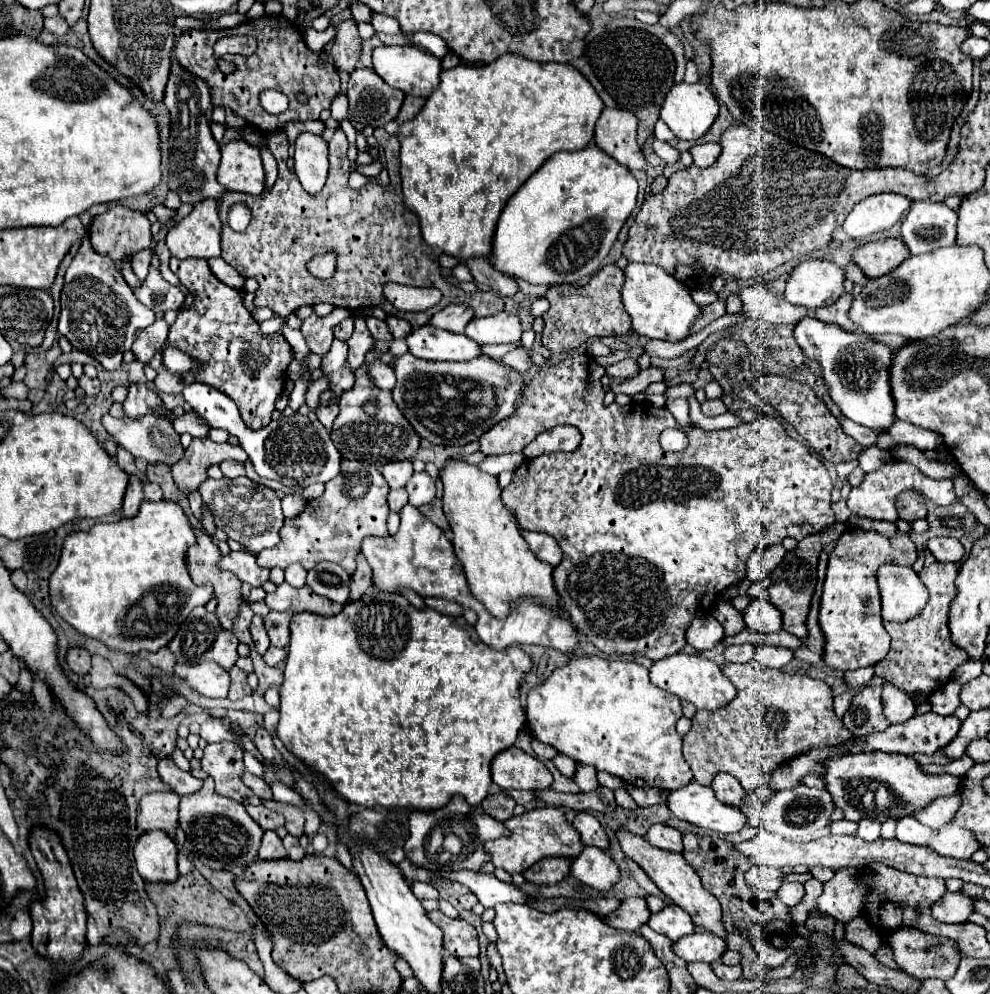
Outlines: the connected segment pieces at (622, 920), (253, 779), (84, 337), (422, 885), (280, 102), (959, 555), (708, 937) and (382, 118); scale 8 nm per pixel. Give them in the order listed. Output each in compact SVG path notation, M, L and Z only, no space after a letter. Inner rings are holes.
M625 898L613 914L603 916L601 920L611 928L619 928L625 932L637 932L637 928L649 920L647 902L645 898Z
M245 772L245 774L243 774L243 782L245 782L245 786L247 786L249 790L253 790L253 792L263 800L263 802L273 800L271 788L269 788L269 784L265 784L265 780L261 780L261 778L257 778L257 776Z
M85 236L65 274L65 284L61 290L59 334L65 336L73 344L73 348L93 356L105 370L113 372L121 368L123 354L131 350L139 332L153 322L153 310L147 310L147 306L143 306L135 298L115 262L111 262L111 258L95 254L89 238Z
M413 882L413 884L411 884L411 890L413 890L413 894L415 894L419 900L427 900L427 898L437 900L437 898L439 898L439 892L437 892L431 884L427 884L427 882Z
M265 90L259 96L260 104L269 114L279 114L284 112L289 104L289 99L285 94L277 90Z
M931 538L927 542L929 552L935 556L937 562L961 562L965 556L965 550L959 540L955 538Z
M693 932L673 942L673 952L685 962L707 962L713 964L725 952L725 942L709 932Z
M357 68L349 76L347 98L353 116L351 124L361 130L367 124L379 128L393 120L403 104L405 94L401 90L389 88L373 68ZM359 114L365 116L365 122L359 122Z

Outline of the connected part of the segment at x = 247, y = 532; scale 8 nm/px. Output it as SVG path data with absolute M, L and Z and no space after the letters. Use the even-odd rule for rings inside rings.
M241 476L235 480L207 478L199 486L199 492L215 518L215 526L221 528L229 538L237 540L247 552L259 554L261 550L273 548L275 544L279 544L279 528L283 524L281 502L275 496L275 492L269 490L267 486L255 484L247 476Z

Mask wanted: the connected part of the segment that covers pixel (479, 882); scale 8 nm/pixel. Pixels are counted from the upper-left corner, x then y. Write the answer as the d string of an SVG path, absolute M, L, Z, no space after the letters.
M459 870L459 872L441 872L441 876L465 884L485 908L493 908L501 902L529 902L527 894L523 894L513 884L505 884L497 880L495 874Z

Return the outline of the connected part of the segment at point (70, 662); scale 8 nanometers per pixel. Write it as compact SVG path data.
M69 648L67 650L67 656L65 656L65 662L67 666L79 674L79 676L85 676L91 668L91 654L85 650L85 648Z

